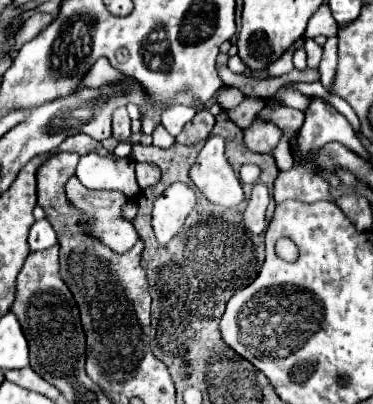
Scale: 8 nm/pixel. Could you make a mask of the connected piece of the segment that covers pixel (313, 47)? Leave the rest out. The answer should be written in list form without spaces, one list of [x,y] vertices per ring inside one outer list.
[[[305,40],[305,52],[307,52],[307,66],[317,68],[321,62],[323,48],[319,44],[315,44],[315,40]]]

